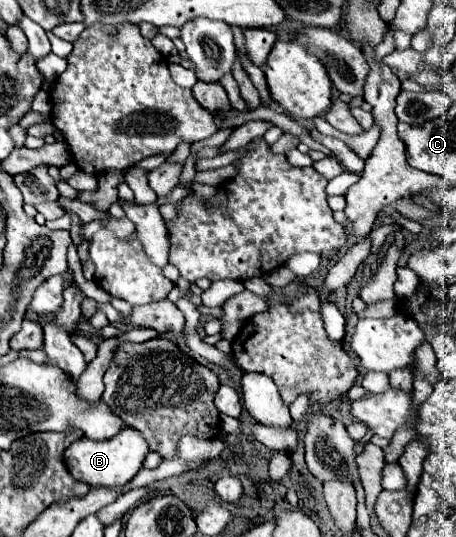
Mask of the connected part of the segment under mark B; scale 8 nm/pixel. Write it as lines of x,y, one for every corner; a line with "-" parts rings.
125,427
121,433
105,441
91,441
87,437
79,439
77,443
69,445
69,451
65,451
65,463
69,463
69,473
73,475
73,479
81,479
91,487
119,487
129,483
137,475
147,453
149,447
141,433
133,427

